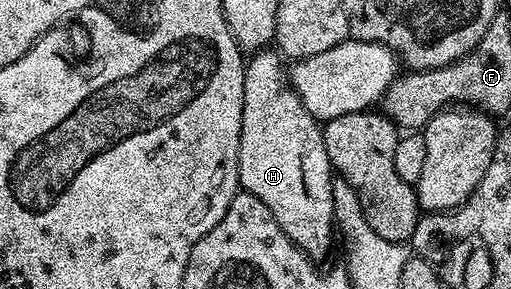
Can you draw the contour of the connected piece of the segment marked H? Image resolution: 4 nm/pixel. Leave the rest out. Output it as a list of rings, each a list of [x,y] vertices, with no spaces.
[[[262,49],[256,53],[250,54],[245,64],[245,76],[243,77],[243,129],[241,130],[241,140],[239,141],[237,181],[240,190],[251,193],[255,197],[259,197],[259,201],[263,201],[263,205],[267,205],[267,209],[271,209],[271,217],[275,217],[275,221],[279,221],[279,229],[283,229],[283,233],[287,233],[287,237],[291,242],[296,245],[304,255],[308,255],[309,258],[314,261],[321,261],[321,258],[332,249],[333,231],[335,235],[335,224],[333,222],[333,194],[331,193],[331,185],[335,178],[335,172],[329,165],[327,145],[323,145],[323,133],[321,129],[322,124],[314,119],[311,113],[307,113],[303,101],[297,96],[295,89],[289,83],[289,72],[287,70],[286,60],[273,49]]]

